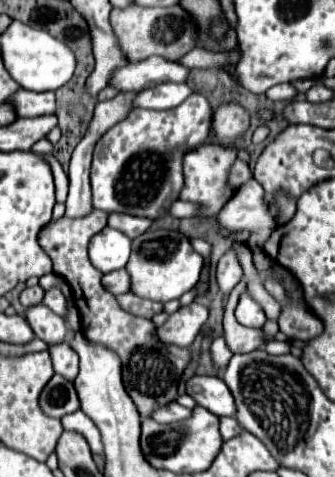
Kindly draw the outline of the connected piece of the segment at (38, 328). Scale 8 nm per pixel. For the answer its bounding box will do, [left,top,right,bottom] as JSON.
[26,303,68,345]

